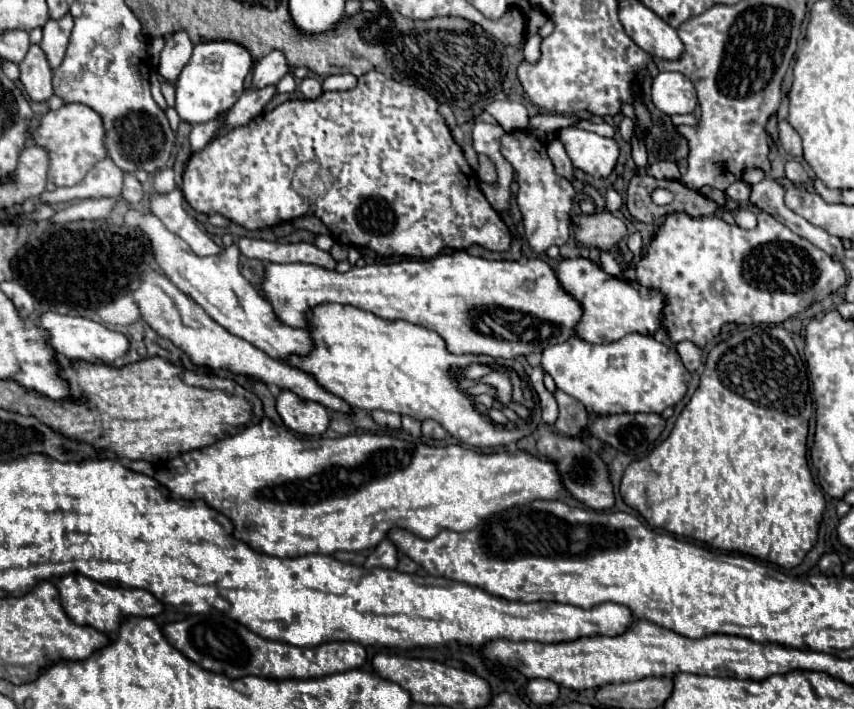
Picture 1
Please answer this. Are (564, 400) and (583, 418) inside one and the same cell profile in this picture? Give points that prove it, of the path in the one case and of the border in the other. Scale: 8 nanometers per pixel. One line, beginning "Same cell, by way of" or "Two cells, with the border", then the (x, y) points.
Same cell, by way of (575, 407)

